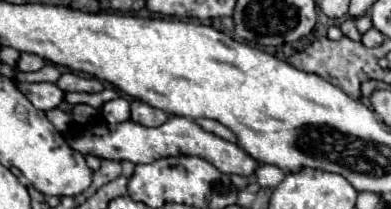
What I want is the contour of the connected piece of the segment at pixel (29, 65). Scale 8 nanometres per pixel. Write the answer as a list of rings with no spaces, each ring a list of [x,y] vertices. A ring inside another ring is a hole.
[[[21,54],[19,62],[17,62],[17,70],[21,70],[21,72],[37,72],[43,66],[45,66],[45,60],[35,54]]]

